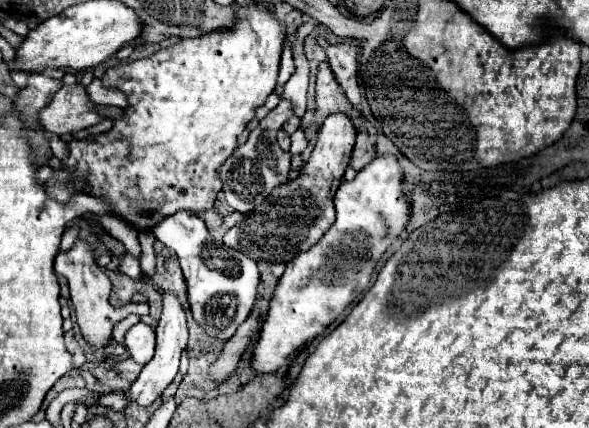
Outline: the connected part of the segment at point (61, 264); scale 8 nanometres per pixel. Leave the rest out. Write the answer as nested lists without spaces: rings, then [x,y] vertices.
[[[75,241],[73,249],[71,251],[65,251],[65,253],[57,253],[55,261],[53,261],[53,271],[57,275],[65,275],[67,281],[69,281],[69,289],[71,289],[71,303],[75,307],[75,313],[77,313],[77,323],[79,323],[79,329],[81,329],[81,335],[83,339],[91,345],[91,347],[105,347],[109,345],[111,341],[111,331],[113,327],[123,321],[127,315],[131,313],[137,313],[137,315],[148,315],[150,307],[147,302],[144,303],[129,303],[129,307],[111,307],[109,305],[109,291],[111,291],[111,283],[107,279],[107,275],[99,269],[99,265],[95,265],[95,259],[93,259],[93,251],[91,247],[85,243],[85,241]]]

